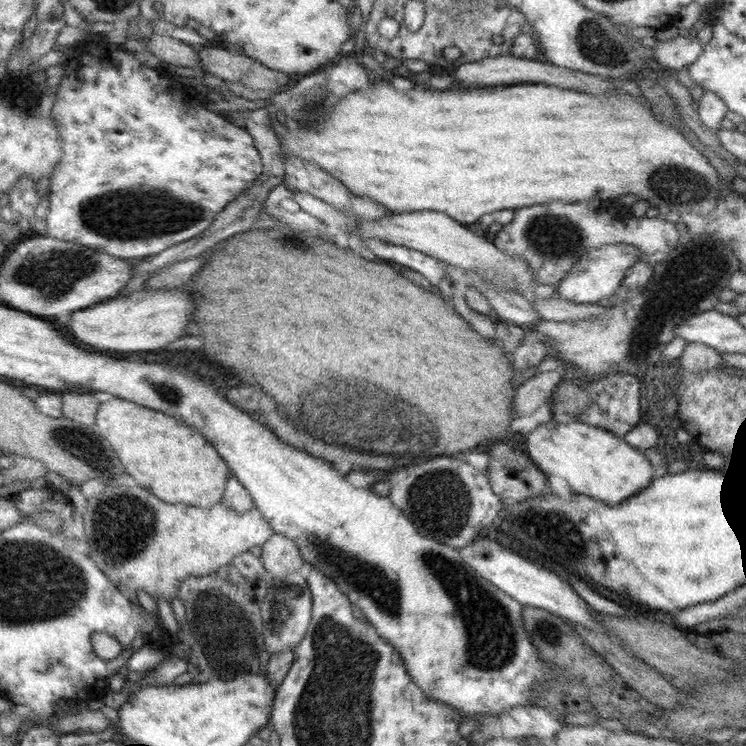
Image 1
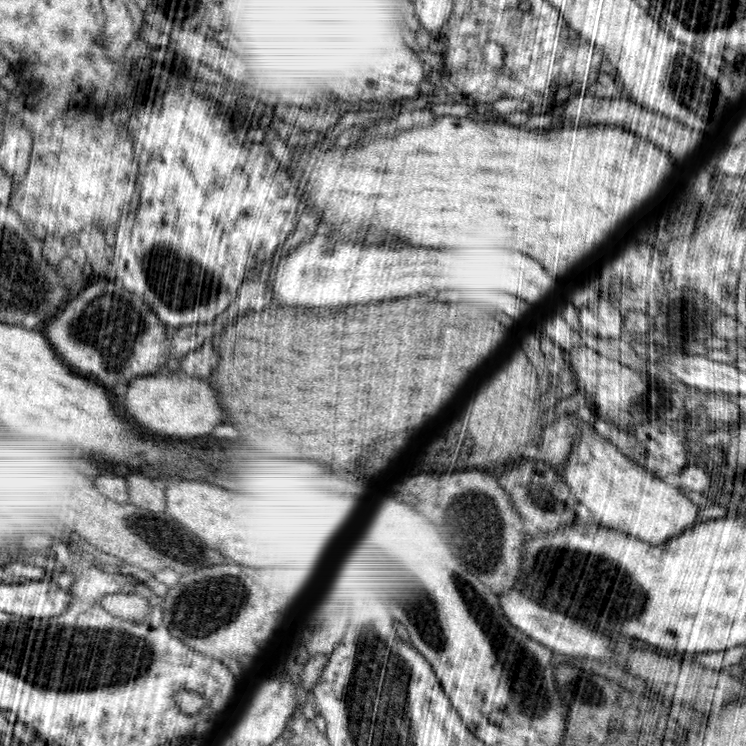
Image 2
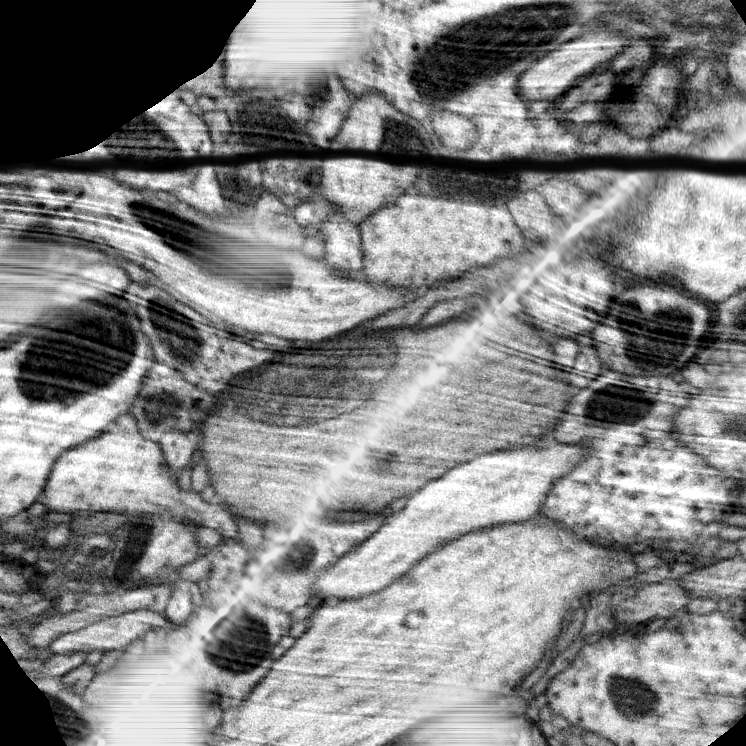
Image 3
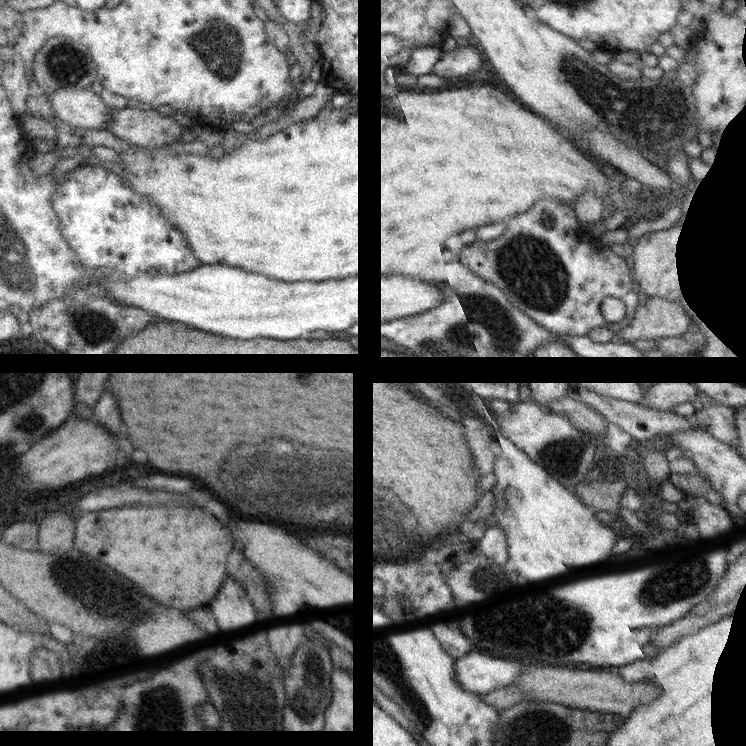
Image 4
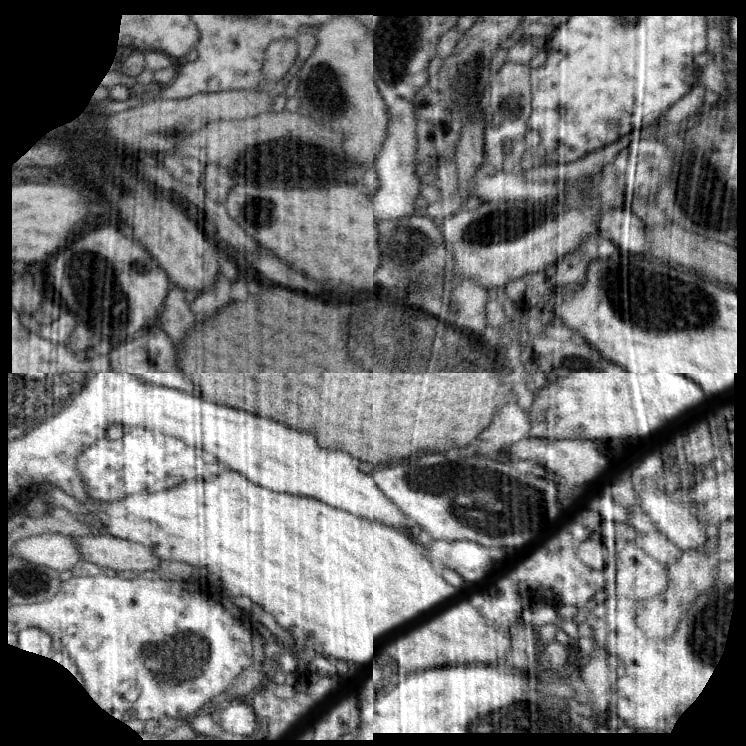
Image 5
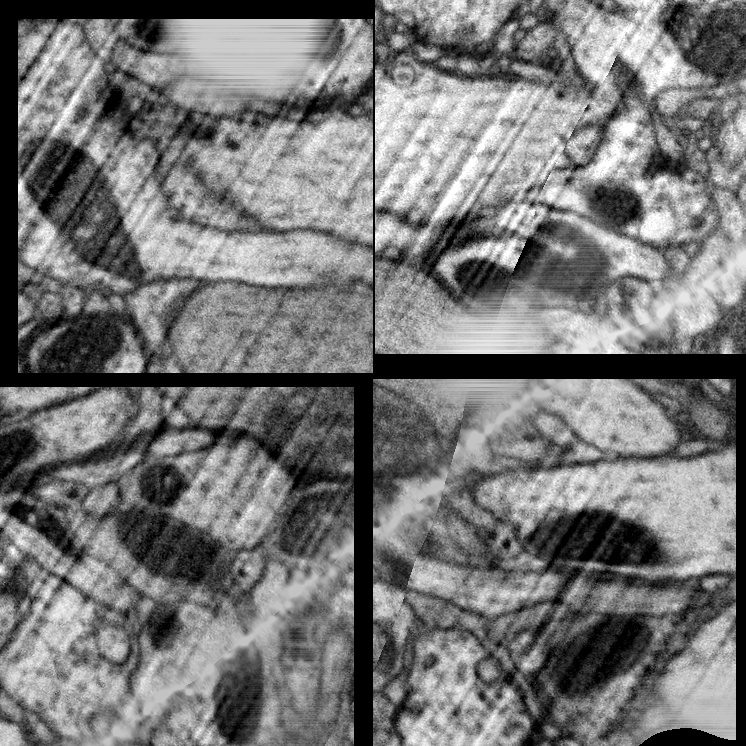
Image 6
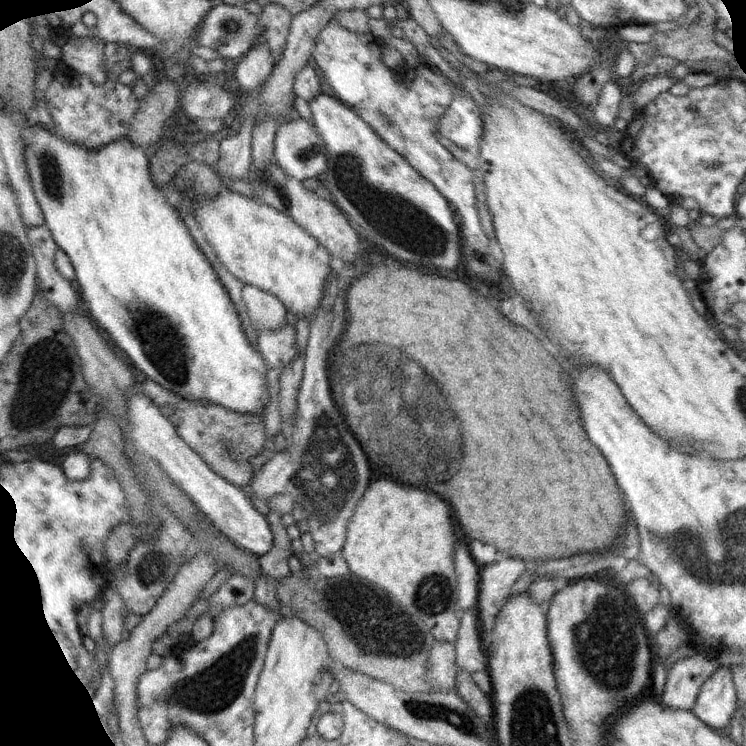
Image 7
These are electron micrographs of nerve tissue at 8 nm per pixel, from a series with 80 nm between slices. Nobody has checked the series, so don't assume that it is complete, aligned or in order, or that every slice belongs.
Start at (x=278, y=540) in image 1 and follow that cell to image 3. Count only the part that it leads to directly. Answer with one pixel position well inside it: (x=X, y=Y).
(x=270, y=219)

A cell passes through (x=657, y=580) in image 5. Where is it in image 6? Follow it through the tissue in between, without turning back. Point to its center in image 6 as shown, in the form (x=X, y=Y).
(x=733, y=219)

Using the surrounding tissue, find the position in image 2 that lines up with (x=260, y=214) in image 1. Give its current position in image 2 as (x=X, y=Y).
(x=281, y=291)

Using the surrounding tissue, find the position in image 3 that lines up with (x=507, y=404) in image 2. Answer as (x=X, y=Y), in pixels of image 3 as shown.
(x=224, y=459)

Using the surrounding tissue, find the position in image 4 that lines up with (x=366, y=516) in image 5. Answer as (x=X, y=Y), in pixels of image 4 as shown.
(x=336, y=285)

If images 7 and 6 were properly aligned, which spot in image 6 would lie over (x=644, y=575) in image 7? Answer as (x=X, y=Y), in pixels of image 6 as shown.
(x=111, y=300)

